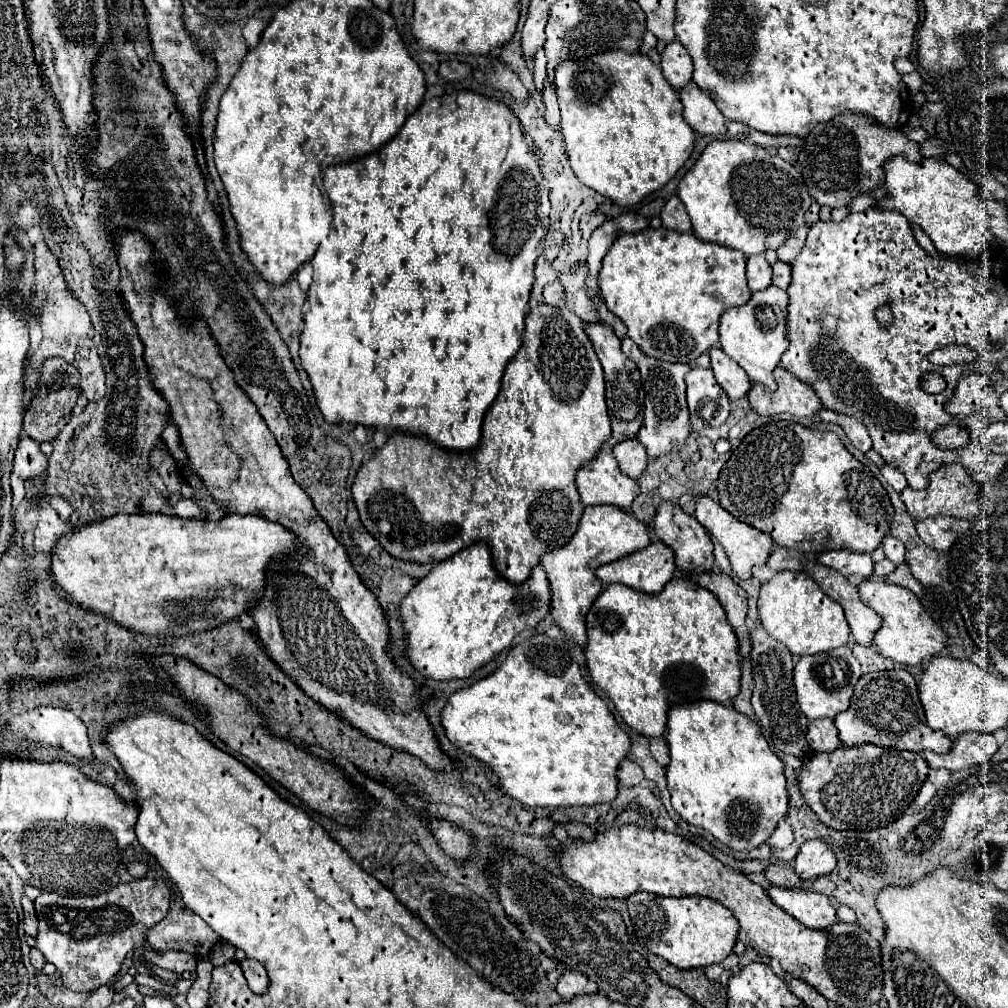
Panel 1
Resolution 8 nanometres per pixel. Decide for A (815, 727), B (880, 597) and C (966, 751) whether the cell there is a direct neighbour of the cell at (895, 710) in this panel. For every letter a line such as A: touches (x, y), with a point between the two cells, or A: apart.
A: touches (837, 730)
B: touches (896, 662)
C: touches (939, 752)

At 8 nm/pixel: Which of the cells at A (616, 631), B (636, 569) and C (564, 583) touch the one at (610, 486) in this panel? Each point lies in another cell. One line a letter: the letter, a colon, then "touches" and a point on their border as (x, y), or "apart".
A: apart
B: apart
C: touches (611, 504)

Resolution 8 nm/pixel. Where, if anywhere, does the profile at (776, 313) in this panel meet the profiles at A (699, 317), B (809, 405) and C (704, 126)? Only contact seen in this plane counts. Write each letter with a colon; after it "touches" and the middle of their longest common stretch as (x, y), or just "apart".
A: touches (727, 310)
B: touches (766, 386)
C: apart

